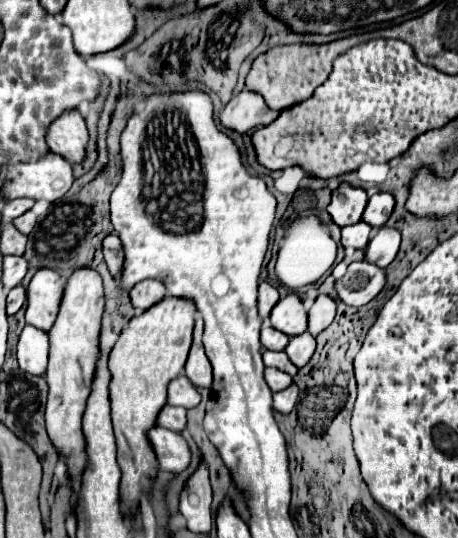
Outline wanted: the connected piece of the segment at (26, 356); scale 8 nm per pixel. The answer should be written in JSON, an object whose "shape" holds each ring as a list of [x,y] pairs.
{"shape":[[[27,324],[19,336],[17,344],[17,360],[21,370],[29,374],[45,374],[47,368],[47,332]]]}

